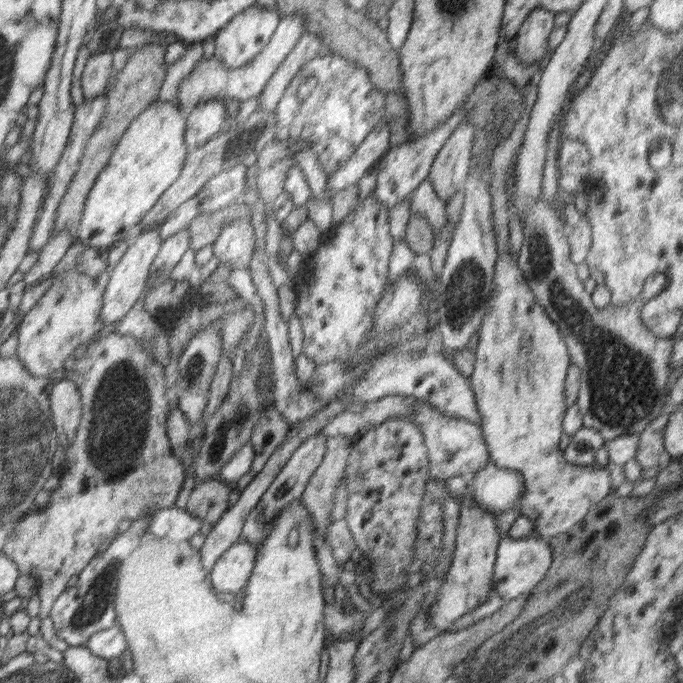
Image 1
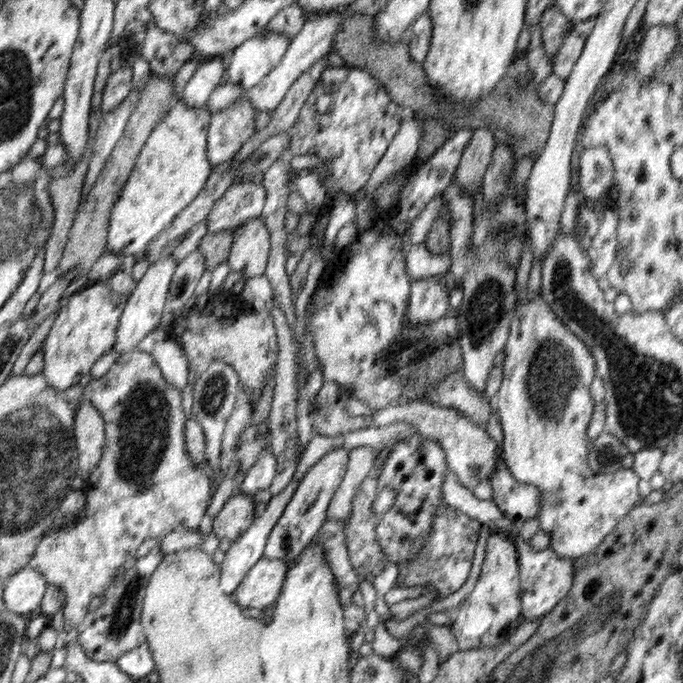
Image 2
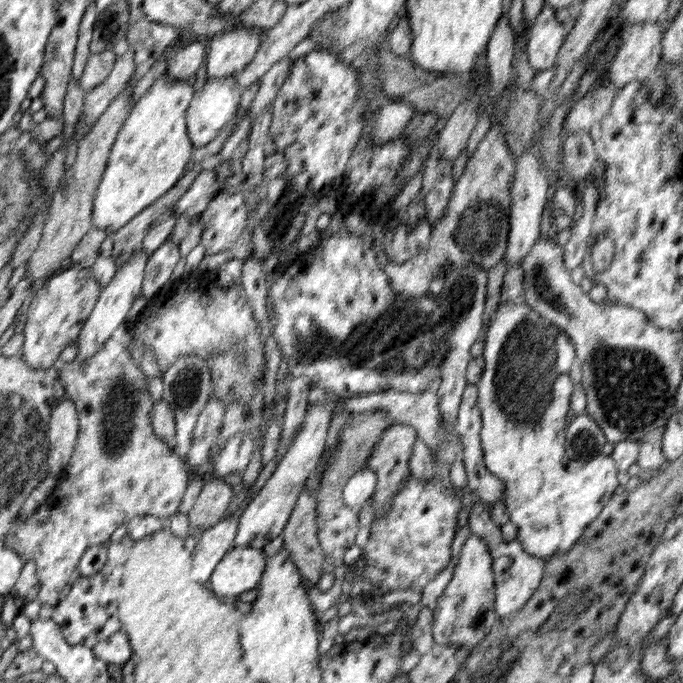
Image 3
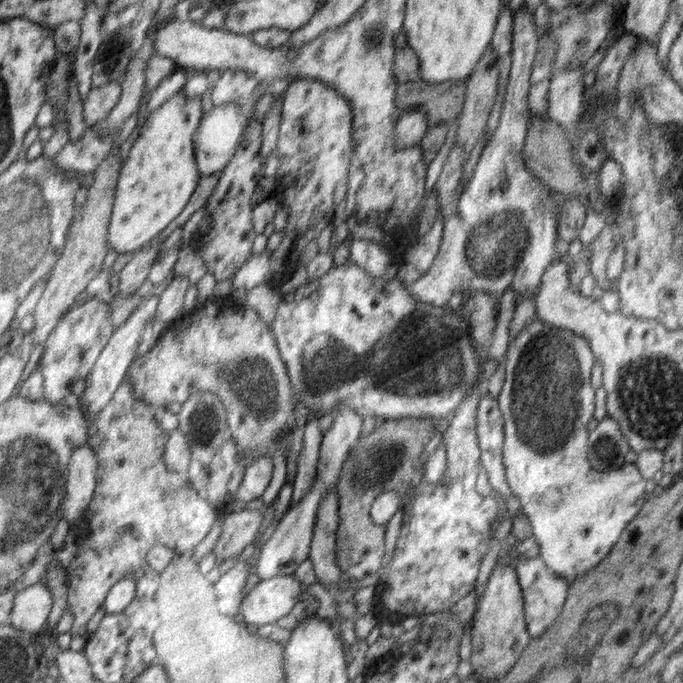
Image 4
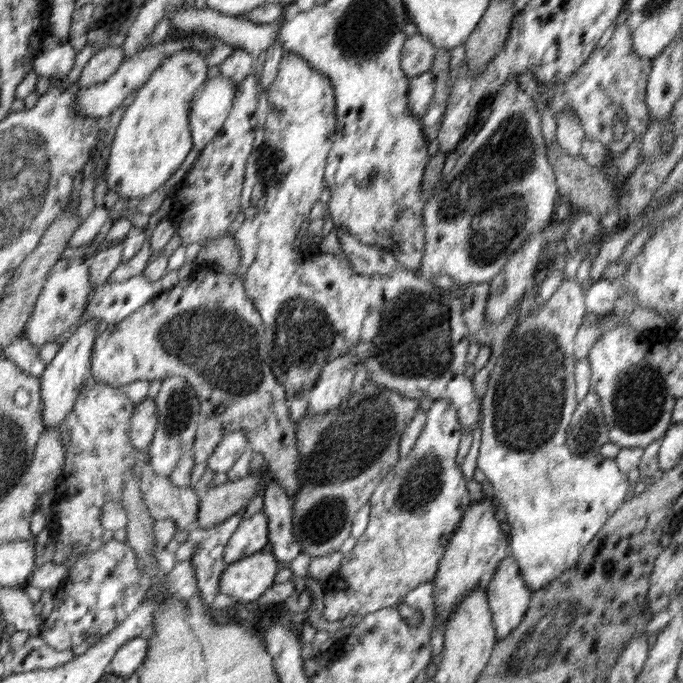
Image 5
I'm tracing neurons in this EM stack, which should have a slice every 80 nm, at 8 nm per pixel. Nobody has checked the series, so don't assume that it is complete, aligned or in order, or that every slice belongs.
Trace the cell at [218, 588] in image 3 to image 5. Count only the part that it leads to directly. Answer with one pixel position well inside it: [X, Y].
[246, 580]

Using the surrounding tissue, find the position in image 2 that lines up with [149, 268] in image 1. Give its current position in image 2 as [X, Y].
[171, 284]

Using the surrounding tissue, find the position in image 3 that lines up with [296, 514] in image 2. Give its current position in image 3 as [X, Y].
[271, 500]

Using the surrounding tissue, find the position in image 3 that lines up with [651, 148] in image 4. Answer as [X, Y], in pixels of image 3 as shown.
[644, 142]

